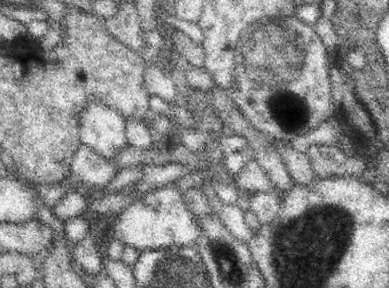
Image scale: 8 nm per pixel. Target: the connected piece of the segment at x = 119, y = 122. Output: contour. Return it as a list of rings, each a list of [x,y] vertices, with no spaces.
[[[91,97],[78,113],[80,143],[109,159],[114,151],[126,147],[125,122],[117,110]]]

